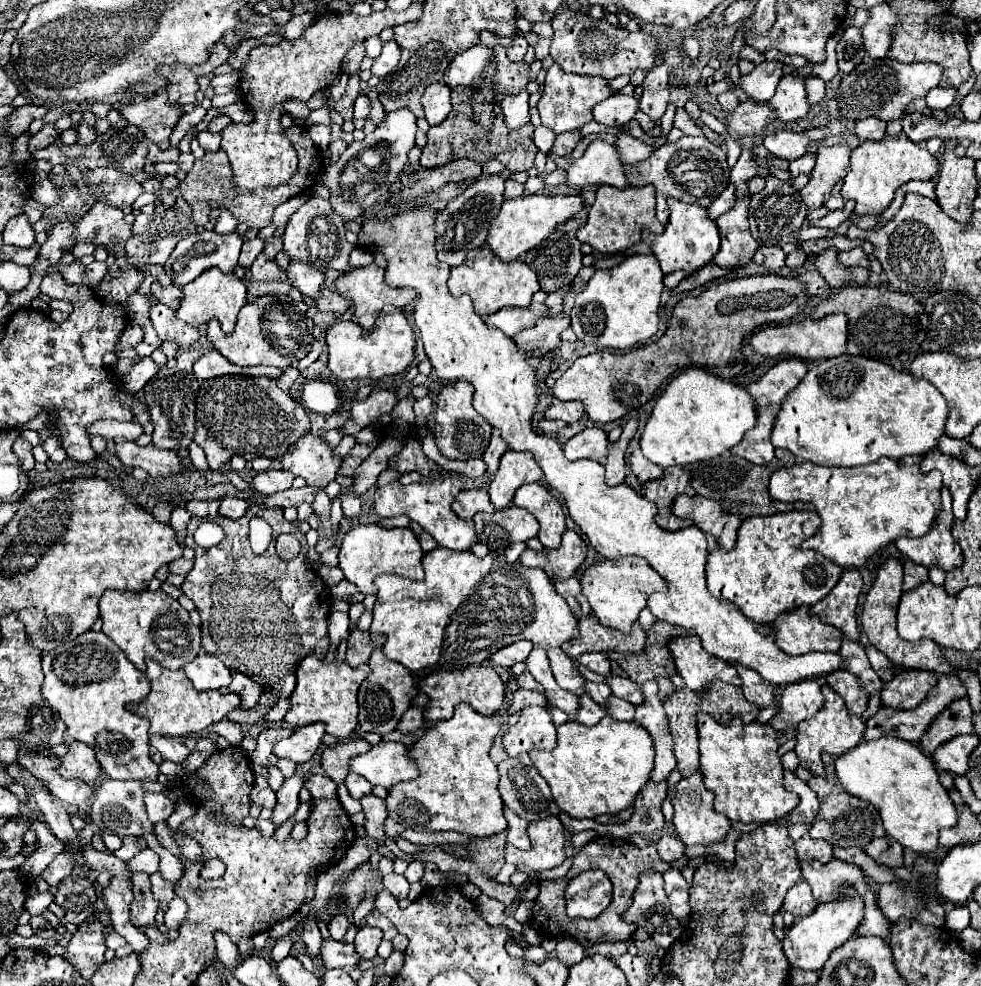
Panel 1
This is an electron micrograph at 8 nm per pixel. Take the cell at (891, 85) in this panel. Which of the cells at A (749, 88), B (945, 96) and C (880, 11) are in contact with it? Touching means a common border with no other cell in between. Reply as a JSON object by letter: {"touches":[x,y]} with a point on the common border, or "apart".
{"A":"apart","B":{"touches":[930,90]},"C":{"touches":[876,58]}}

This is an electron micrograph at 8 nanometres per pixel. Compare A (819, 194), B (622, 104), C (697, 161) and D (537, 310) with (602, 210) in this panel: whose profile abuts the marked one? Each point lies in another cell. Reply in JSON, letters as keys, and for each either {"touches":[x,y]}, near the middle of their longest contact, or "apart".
{"A":"apart","B":"apart","C":{"touches":[654,195]},"D":"apart"}

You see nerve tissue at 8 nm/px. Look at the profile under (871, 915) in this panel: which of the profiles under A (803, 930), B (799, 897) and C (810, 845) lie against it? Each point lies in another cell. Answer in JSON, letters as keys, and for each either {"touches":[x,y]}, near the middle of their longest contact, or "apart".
{"A":{"touches":[863,904]},"B":{"touches":[811,889]},"C":{"touches":[818,861]}}

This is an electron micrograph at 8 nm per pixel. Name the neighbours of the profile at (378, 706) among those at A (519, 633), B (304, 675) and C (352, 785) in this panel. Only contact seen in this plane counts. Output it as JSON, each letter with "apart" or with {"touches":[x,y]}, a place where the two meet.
{"A":{"touches":[397,662]},"B":{"touches":[357,693]},"C":"apart"}

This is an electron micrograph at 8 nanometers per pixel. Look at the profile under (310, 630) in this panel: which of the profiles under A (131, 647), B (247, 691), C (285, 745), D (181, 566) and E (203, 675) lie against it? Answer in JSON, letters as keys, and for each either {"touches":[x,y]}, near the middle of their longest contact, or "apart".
{"A":{"touches":[201,638]},"B":{"touches":[251,678]},"C":"apart","D":{"touches":[191,567]},"E":{"touches":[218,659]}}

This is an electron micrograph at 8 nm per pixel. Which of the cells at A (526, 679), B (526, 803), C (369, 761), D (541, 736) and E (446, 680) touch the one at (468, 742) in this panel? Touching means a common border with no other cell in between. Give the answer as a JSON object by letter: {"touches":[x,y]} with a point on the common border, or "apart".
{"A":{"touches":[530,689]},"B":{"touches":[497,786]},"C":{"touches":[416,769]},"D":{"touches":[530,705]},"E":{"touches":[471,708]}}

